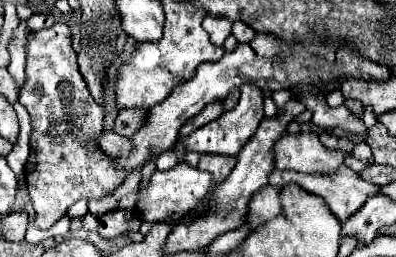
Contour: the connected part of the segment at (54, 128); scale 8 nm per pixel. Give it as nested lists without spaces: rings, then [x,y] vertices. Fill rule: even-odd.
[[[53,24],[47,30],[31,32],[27,48],[27,80],[19,102],[31,114],[31,156],[25,164],[27,190],[37,214],[37,224],[49,230],[67,214],[69,206],[81,198],[99,200],[113,194],[127,172],[111,156],[103,154],[99,136],[105,126],[103,108],[91,98],[77,70],[77,56],[71,48],[71,30],[67,24]],[[35,90],[41,90],[41,96]]]

